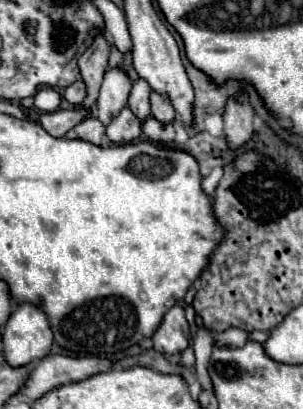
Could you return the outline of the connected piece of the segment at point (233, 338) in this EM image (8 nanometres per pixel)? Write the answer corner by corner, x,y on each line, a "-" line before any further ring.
239,328
225,330
215,340
215,344
219,344
219,346
245,346
247,342
249,342
249,334
245,330
239,330

